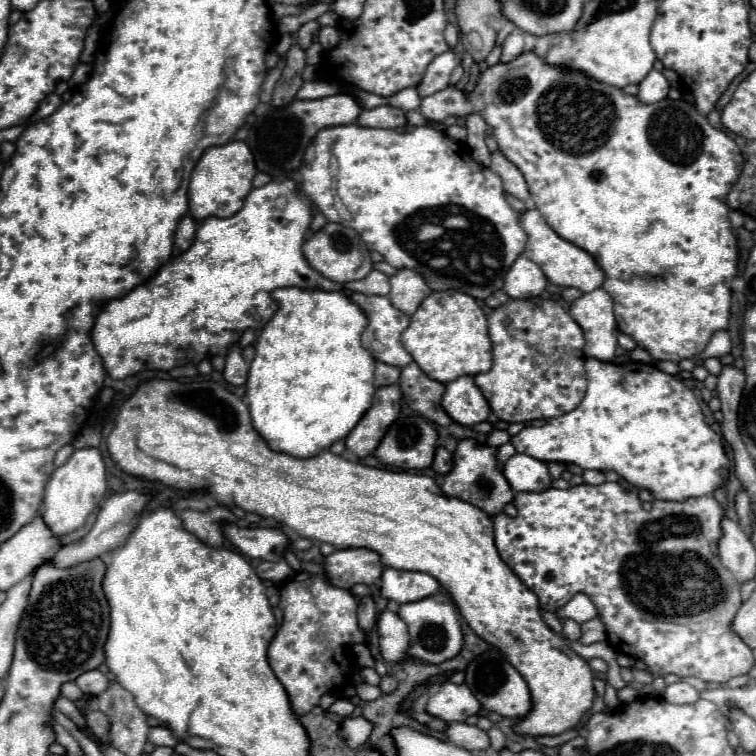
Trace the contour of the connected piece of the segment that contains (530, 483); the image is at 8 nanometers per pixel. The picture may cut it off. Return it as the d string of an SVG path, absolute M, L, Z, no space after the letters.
M515 454L503 464L503 474L515 492L541 492L551 486L547 464L527 454Z

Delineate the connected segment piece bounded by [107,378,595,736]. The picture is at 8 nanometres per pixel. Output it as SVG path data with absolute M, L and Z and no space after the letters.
M153 378L147 382L141 382L139 388L135 390L135 394L119 408L117 416L115 416L115 428L111 430L109 438L107 438L107 450L115 462L115 466L119 470L123 470L129 476L135 476L139 480L149 480L149 482L161 482L165 486L171 486L179 492L185 494L209 494L213 500L217 500L223 506L239 506L247 512L259 514L263 518L273 518L285 526L289 526L291 530L295 530L299 536L303 538L311 538L311 540L319 540L319 542L327 542L333 544L335 548L369 548L373 552L377 552L381 556L381 562L385 566L397 568L397 570L417 570L417 572L425 572L431 574L433 578L437 578L437 582L453 596L461 616L467 620L467 624L471 626L471 630L481 636L485 642L497 646L507 660L519 670L519 674L525 678L529 692L531 692L531 710L527 712L527 716L519 718L513 724L513 732L519 736L555 736L561 734L569 728L575 728L581 720L581 716L591 708L593 698L595 698L595 690L593 690L593 670L589 668L589 664L577 656L567 644L563 636L557 636L541 618L539 614L539 600L537 596L525 588L521 584L521 580L513 574L513 570L499 558L497 548L495 548L493 522L483 510L477 510L477 506L463 502L459 498L447 498L436 483L430 476L425 474L409 474L409 472L400 471L393 472L393 470L379 470L371 466L363 466L359 462L351 462L343 456L337 456L329 450L323 450L321 454L317 454L317 458L293 458L289 454L281 454L281 452L273 452L269 450L269 446L265 446L265 440L253 430L251 426L251 418L249 418L249 408L247 402L241 400L239 396L235 396L233 392L229 392L227 388L223 388L221 384L213 382L213 380L191 380L191 382L179 382L179 380L163 380L163 378Z

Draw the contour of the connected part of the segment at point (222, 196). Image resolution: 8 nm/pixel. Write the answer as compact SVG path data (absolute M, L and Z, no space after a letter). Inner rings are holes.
M233 140L223 146L213 146L205 150L197 166L193 168L191 182L189 182L189 216L197 222L203 222L205 218L229 218L243 206L245 194L251 190L251 182L255 176L253 156L249 154L249 148L245 142Z

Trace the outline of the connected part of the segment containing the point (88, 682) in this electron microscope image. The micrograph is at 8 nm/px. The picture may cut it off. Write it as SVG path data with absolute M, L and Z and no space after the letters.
M89 670L89 672L83 672L81 676L77 676L75 684L81 688L81 692L85 696L97 696L105 690L105 686L109 686L109 680L99 670Z

